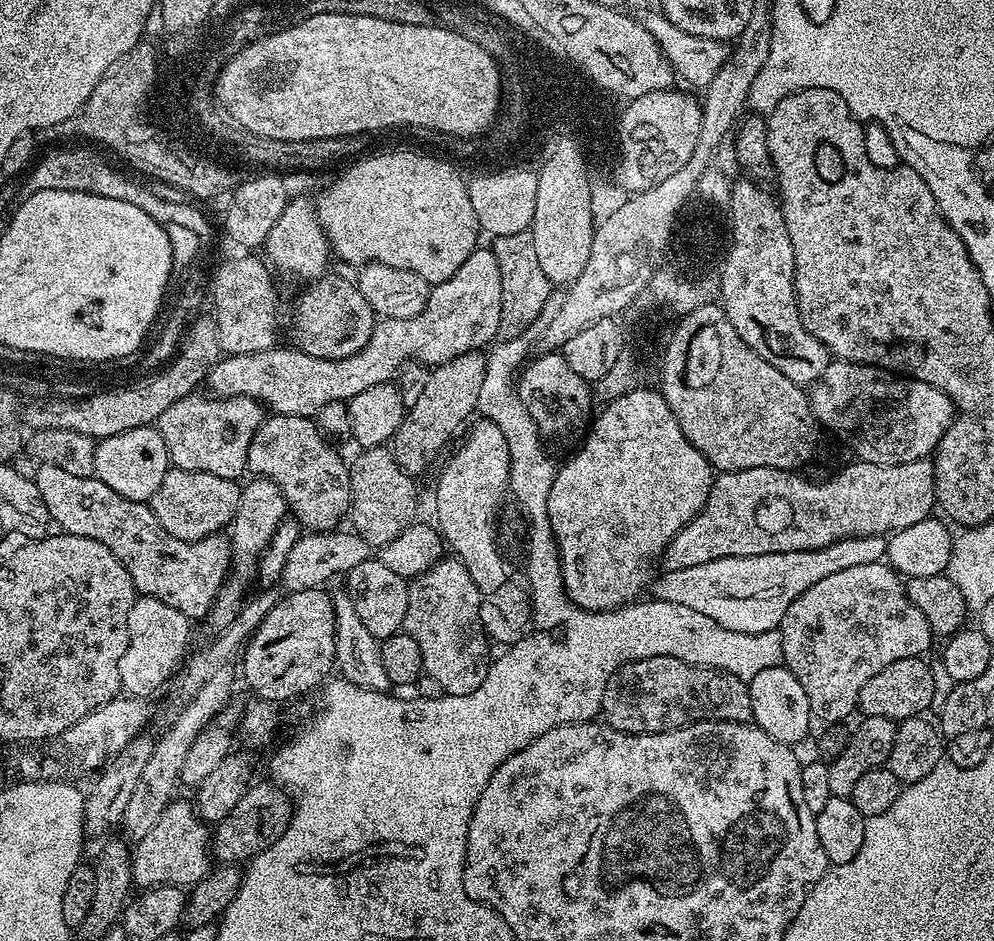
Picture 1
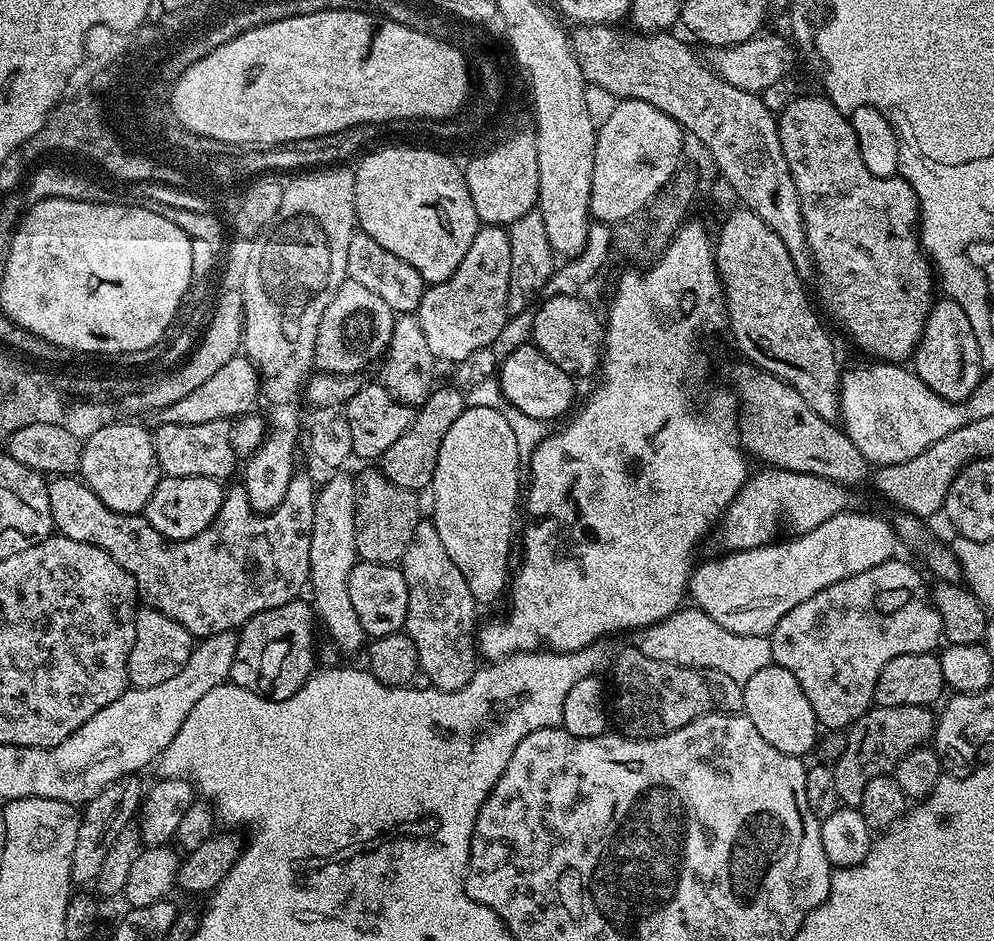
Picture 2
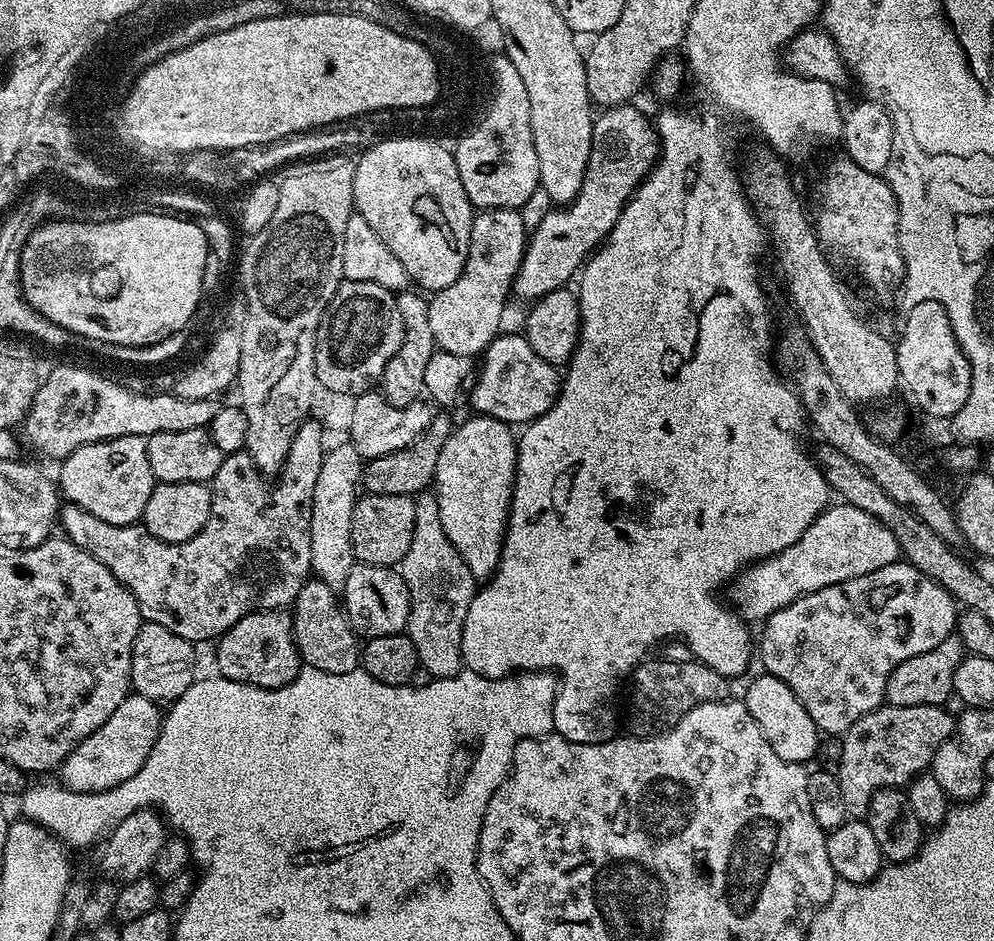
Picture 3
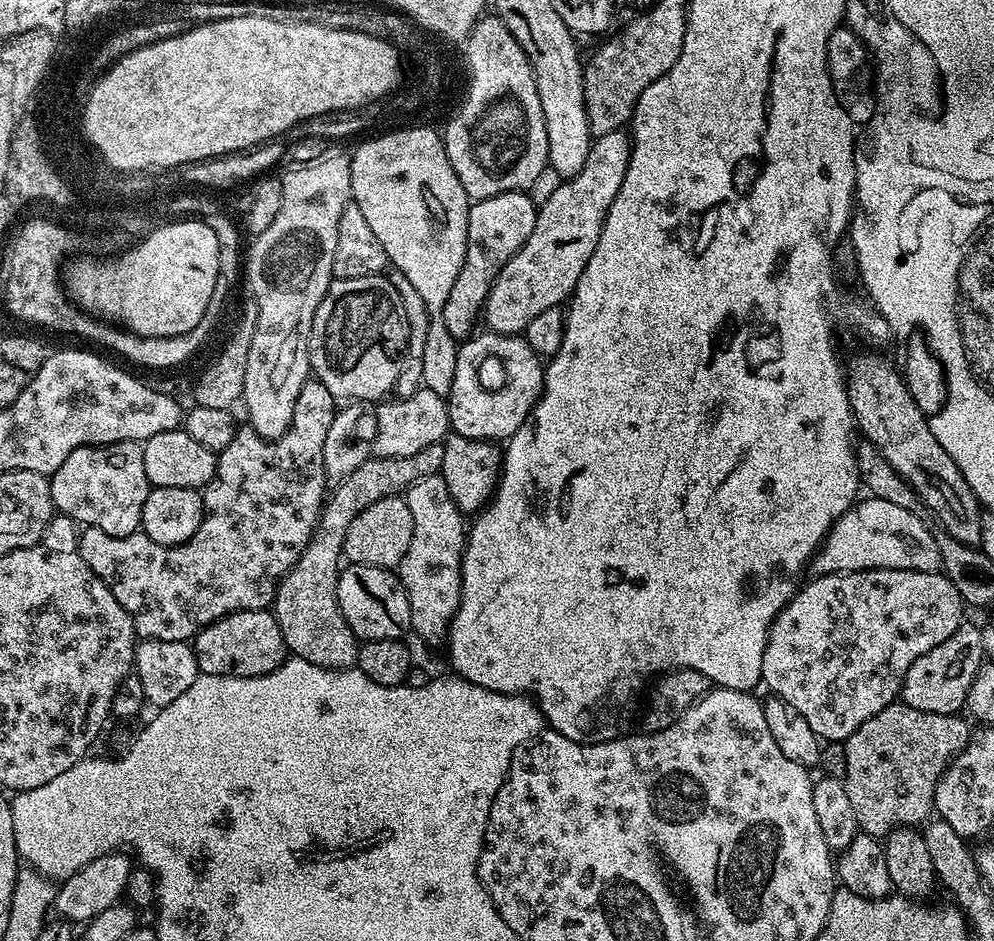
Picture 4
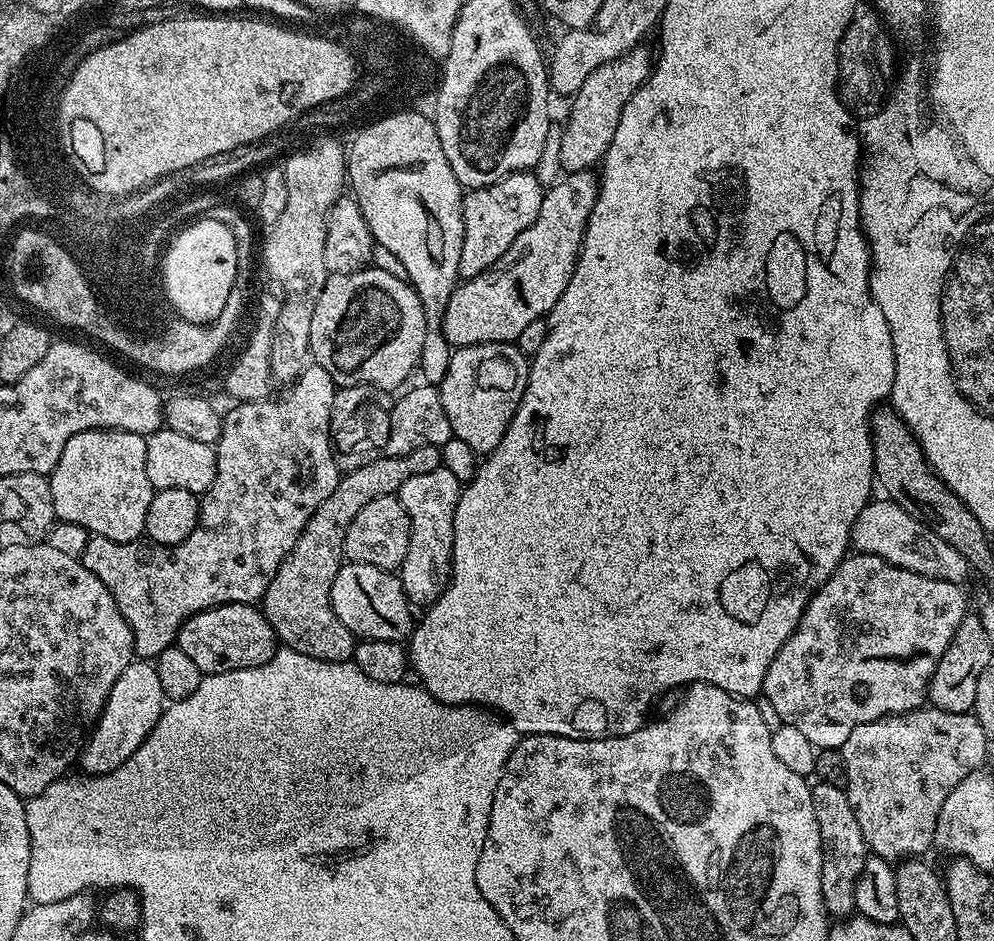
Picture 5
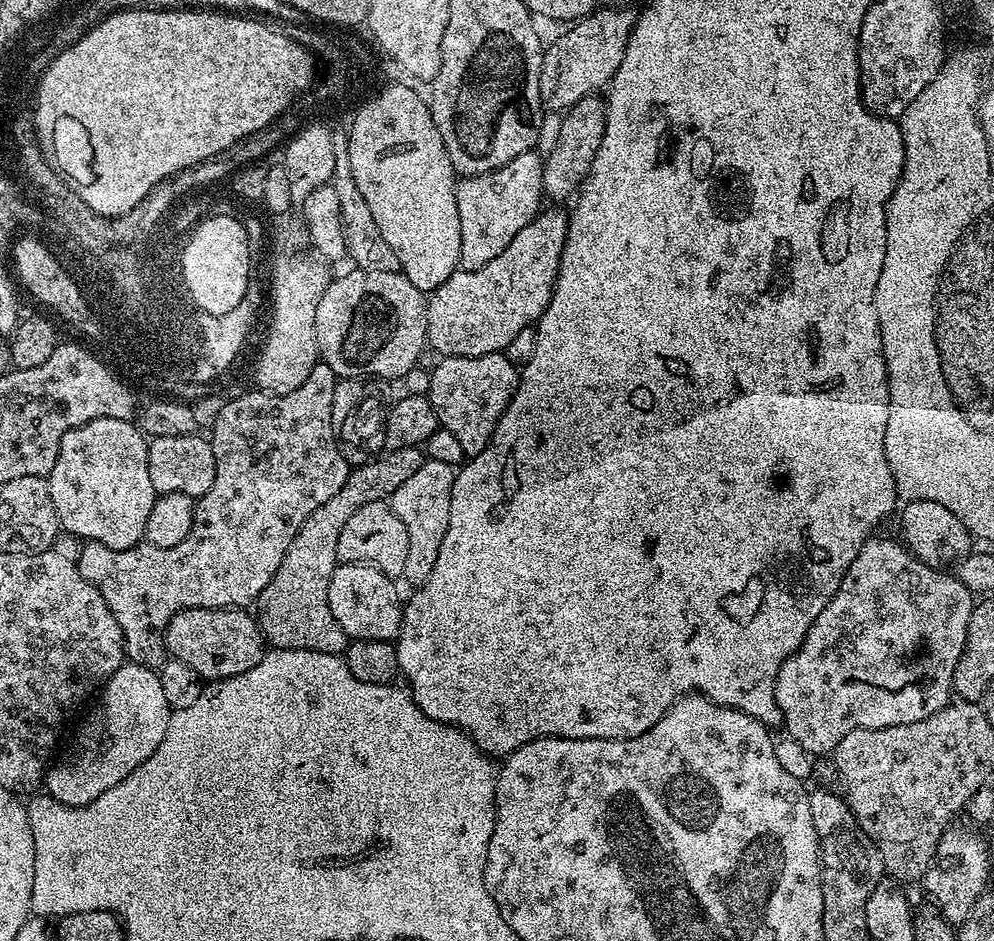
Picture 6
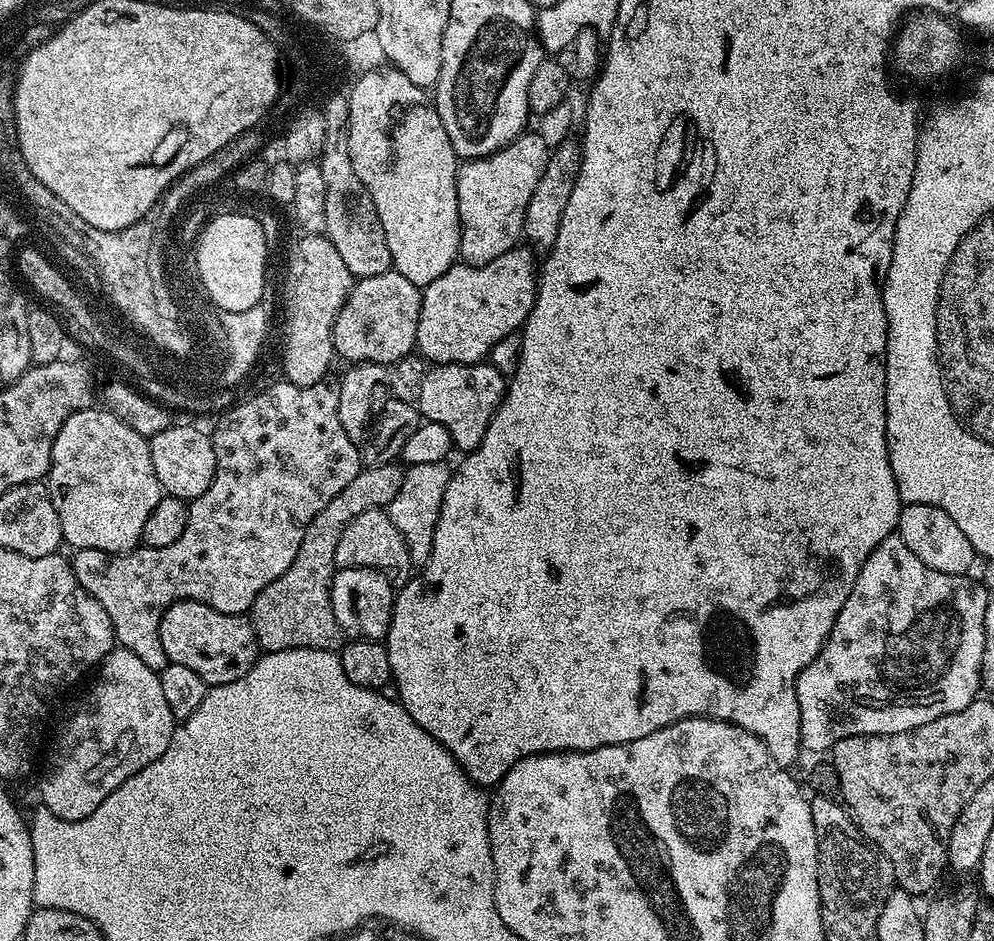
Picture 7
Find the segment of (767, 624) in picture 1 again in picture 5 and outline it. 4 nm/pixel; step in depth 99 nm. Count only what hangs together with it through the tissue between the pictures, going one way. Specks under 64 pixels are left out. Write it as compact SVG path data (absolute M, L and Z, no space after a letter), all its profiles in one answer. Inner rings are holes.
M889 498L873 499L858 514L852 527L851 547L857 553L865 552L871 556L890 562L895 568L910 570L936 581L949 581L952 584L965 585L972 569L966 558L955 550L948 542L943 542L932 532L927 524L916 520L913 516Z

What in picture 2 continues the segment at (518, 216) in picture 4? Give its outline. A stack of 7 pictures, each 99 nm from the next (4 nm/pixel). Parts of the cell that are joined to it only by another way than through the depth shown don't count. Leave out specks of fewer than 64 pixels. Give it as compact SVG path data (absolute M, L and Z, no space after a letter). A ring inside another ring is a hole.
M499 224L481 226L476 232L466 258L449 280L428 284L414 313L437 361L468 360L475 352L491 349L498 330L509 318L507 291L510 285L510 242L507 227Z

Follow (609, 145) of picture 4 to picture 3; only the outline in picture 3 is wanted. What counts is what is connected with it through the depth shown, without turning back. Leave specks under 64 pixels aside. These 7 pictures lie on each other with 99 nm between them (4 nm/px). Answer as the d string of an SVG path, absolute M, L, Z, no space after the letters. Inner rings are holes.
M632 102L619 104L616 108L603 109L593 119L590 162L582 178L582 190L578 190L570 203L553 207L530 232L516 281L512 284L517 297L535 302L565 287L568 279L583 269L588 257L607 241L633 192L652 171L660 157L660 137L656 135L655 123L647 120L636 106Z

